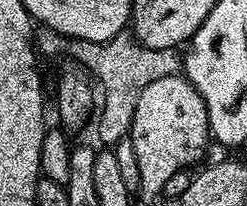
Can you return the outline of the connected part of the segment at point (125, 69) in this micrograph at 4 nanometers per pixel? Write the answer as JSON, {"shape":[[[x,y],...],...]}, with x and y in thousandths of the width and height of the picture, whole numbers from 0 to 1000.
{"shape":[[[482,170],[437,204],[348,199],[340,184],[275,189],[263,214],[271,272],[336,320],[413,413],[405,515],[389,549],[389,646],[429,714],[462,714],[486,675],[530,641],[543,519],[575,432],[644,374],[709,359],[729,325],[729,277],[709,233],[607,238],[538,184]]]}

